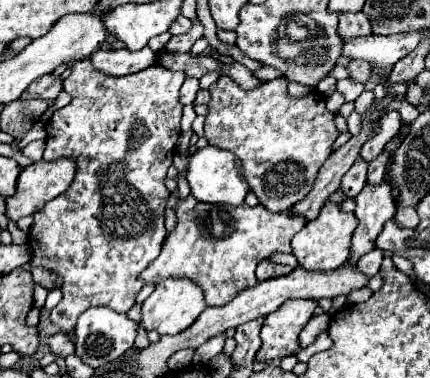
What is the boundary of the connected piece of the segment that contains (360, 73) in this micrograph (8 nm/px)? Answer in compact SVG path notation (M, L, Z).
M352 59L348 63L348 71L352 75L354 81L360 81L360 83L366 83L370 77L372 77L372 65L366 61L366 59Z

